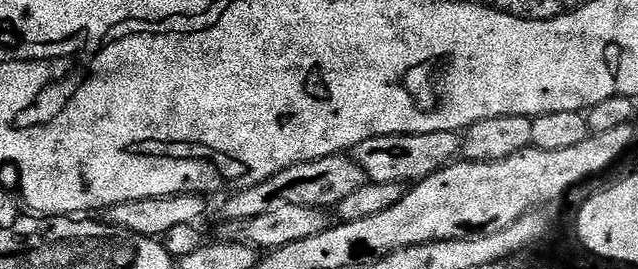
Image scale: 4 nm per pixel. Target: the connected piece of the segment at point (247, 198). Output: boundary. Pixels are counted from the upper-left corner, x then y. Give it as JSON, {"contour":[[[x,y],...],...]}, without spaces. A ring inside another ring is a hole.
{"contour":[[[334,154],[317,161],[293,165],[292,168],[279,172],[277,176],[270,177],[263,184],[254,188],[245,189],[240,193],[230,195],[224,202],[224,217],[228,221],[237,219],[253,219],[256,216],[268,215],[287,205],[304,205],[319,209],[338,207],[345,196],[352,195],[362,186],[366,186],[369,179],[367,173],[357,165],[349,156]]]}

